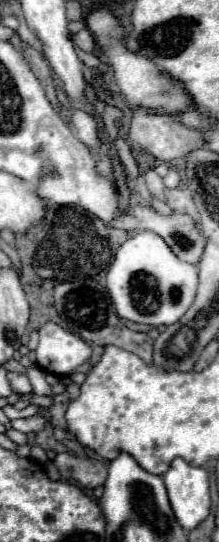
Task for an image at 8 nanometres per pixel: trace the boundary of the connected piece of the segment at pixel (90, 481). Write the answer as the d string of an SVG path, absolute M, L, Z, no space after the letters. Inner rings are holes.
M68 452L54 458L54 466L60 472L60 478L72 482L84 490L94 490L106 482L108 464L102 464L92 458L76 458Z

